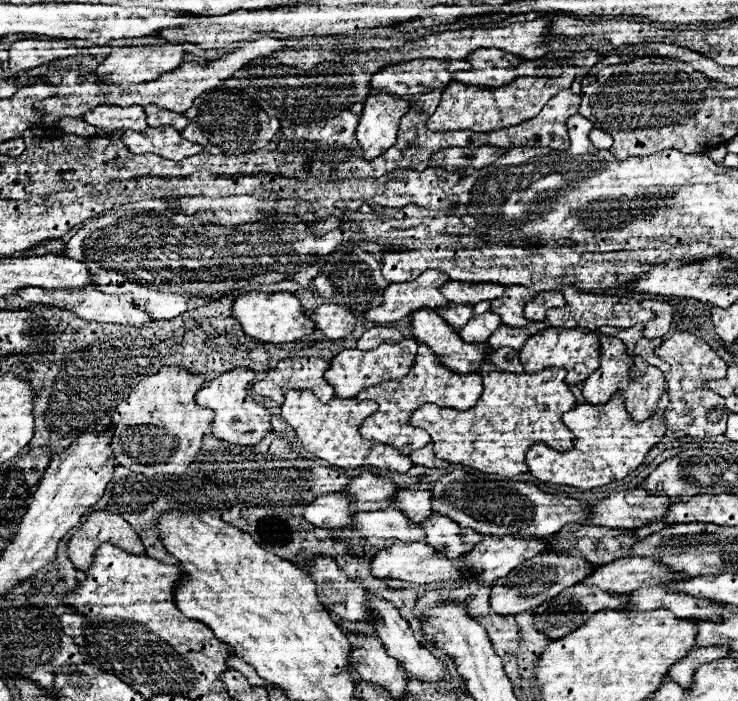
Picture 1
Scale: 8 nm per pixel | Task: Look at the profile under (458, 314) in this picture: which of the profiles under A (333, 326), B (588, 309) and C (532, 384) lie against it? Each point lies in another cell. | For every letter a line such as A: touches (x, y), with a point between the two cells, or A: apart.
A: apart
B: apart
C: apart

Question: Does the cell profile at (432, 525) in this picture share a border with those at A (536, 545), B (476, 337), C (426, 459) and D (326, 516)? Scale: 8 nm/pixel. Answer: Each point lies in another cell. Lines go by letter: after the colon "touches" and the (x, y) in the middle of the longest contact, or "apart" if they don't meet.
A: touches (473, 547)
B: apart
C: apart
D: apart

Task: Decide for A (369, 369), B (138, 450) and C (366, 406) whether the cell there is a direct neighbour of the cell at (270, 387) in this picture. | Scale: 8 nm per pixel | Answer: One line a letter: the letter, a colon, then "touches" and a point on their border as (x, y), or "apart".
A: touches (327, 381)
B: apart
C: touches (311, 391)

